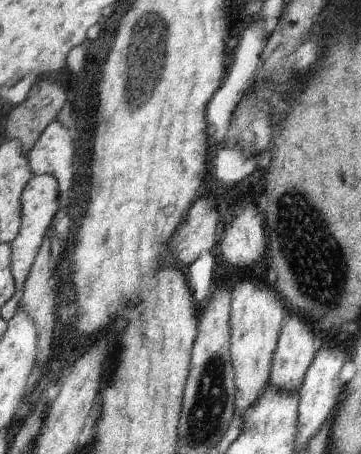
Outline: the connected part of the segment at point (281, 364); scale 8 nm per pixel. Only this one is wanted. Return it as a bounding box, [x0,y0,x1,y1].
[268,312,317,394]

